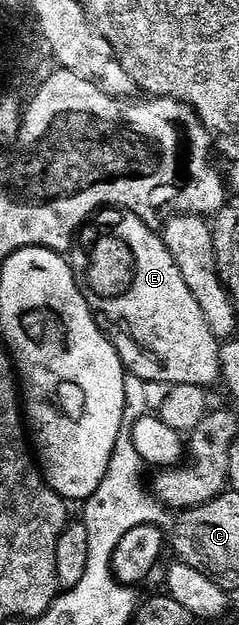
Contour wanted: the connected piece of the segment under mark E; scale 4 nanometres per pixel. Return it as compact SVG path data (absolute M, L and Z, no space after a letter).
M101 209L79 230L69 260L83 288L83 298L96 318L116 325L141 352L151 356L151 361L128 360L128 374L146 383L156 381L162 387L211 387L220 380L220 338L209 331L193 291L189 291L173 255L169 255L169 247L156 230L124 209Z

